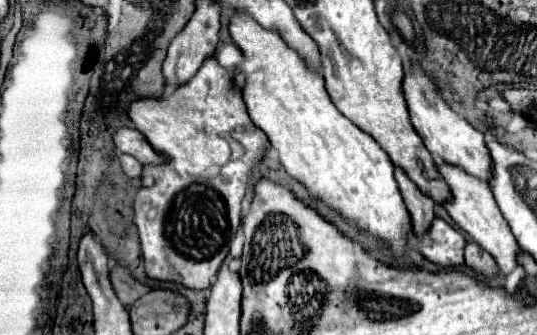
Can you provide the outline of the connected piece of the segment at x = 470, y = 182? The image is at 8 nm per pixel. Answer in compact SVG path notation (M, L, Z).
M449 163L437 165L437 171L441 173L441 177L445 179L449 191L451 191L451 199L443 203L443 207L451 215L451 219L473 241L477 241L483 249L487 249L495 257L495 261L497 261L499 269L503 271L503 275L509 275L517 267L519 245L515 243L515 237L513 237L507 221L499 213L499 207L495 205L495 199L491 197L491 189L487 189L487 183L473 177L473 175L469 175L469 173L465 173L461 167L455 167L455 165L449 165Z

